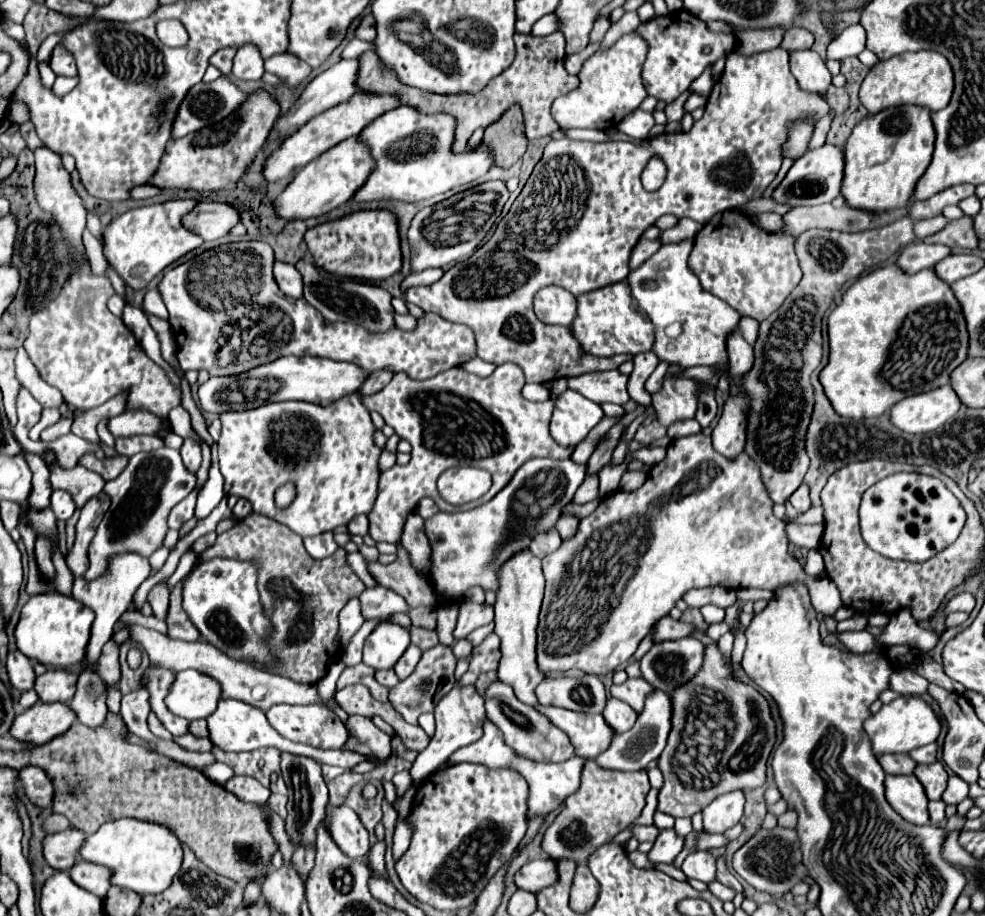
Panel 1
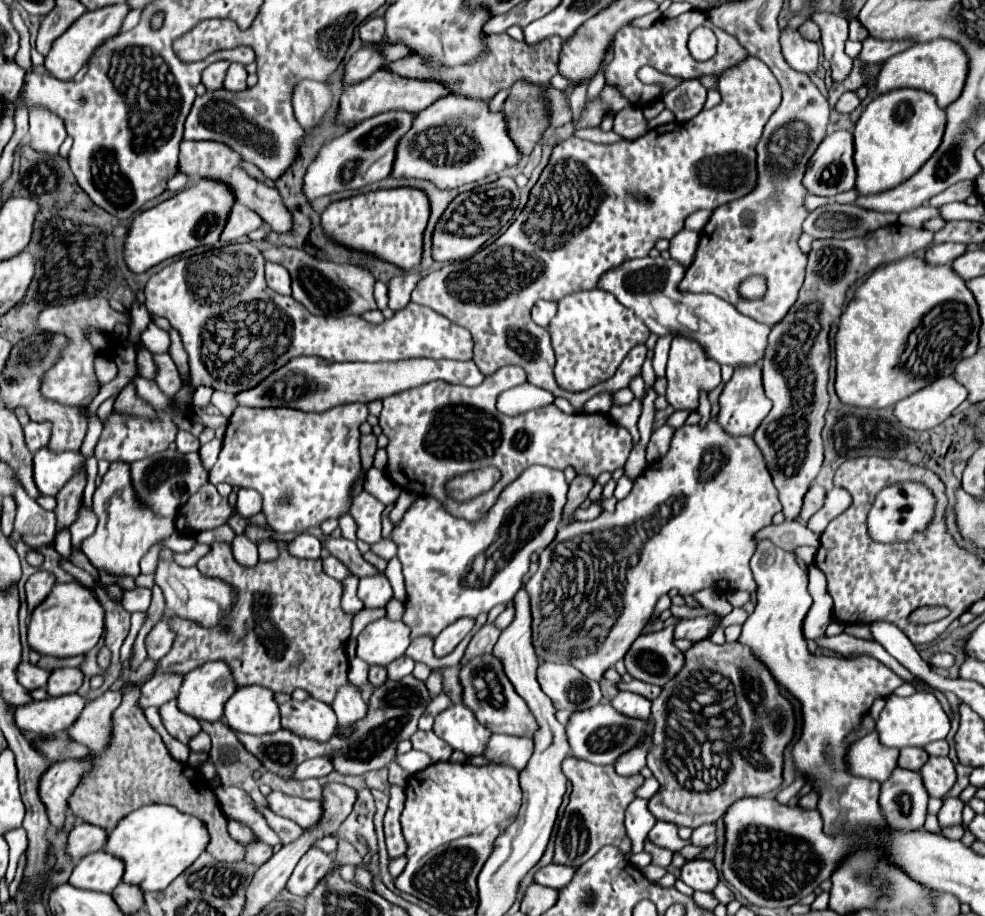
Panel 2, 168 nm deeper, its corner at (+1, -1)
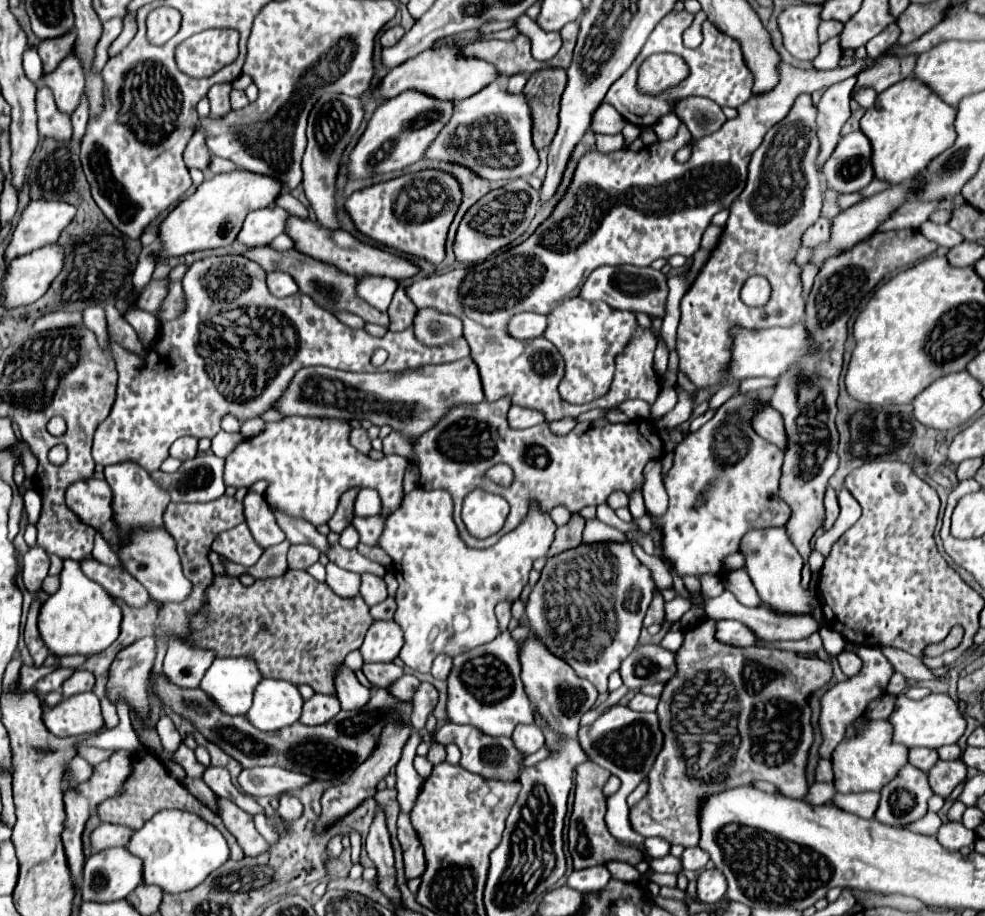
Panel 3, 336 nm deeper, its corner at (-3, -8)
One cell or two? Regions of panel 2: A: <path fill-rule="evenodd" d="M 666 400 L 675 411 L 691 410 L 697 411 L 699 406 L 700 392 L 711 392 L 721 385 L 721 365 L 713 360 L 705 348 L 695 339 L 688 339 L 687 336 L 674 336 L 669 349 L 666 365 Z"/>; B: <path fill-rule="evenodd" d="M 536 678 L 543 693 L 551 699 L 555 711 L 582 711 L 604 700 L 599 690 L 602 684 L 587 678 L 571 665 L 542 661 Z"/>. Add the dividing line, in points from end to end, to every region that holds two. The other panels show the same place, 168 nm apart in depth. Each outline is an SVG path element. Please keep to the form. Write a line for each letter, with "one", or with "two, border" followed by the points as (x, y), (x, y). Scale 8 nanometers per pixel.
A: one
B: one

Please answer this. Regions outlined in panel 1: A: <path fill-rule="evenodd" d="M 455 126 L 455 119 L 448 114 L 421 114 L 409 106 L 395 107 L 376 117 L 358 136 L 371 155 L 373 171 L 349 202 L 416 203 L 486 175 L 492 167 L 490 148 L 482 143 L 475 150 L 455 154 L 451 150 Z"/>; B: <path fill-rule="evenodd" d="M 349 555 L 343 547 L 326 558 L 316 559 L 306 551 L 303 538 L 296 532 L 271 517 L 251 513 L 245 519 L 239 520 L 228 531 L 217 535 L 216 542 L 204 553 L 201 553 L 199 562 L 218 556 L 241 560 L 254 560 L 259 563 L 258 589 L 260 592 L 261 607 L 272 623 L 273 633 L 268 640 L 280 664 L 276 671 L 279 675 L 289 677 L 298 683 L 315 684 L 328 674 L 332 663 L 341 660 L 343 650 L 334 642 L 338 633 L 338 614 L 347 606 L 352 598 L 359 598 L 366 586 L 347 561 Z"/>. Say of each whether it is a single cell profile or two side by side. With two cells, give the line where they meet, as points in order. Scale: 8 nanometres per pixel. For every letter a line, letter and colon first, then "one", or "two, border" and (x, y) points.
A: one
B: one

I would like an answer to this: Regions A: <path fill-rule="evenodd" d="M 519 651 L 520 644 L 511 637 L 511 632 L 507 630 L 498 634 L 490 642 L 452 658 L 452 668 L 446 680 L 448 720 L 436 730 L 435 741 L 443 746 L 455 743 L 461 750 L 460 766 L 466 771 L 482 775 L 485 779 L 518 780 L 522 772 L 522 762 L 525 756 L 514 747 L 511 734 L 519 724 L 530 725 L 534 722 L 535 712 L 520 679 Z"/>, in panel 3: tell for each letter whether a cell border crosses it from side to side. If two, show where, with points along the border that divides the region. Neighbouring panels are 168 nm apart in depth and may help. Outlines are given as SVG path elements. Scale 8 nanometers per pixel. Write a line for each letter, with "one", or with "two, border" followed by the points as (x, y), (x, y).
A: two, border (447, 720), (470, 724), (491, 736), (508, 736), (510, 738)

